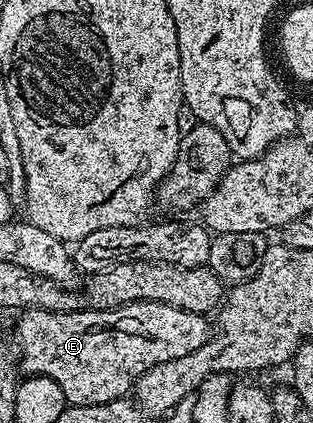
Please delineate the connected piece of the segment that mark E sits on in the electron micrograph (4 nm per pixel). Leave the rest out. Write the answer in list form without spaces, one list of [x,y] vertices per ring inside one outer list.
[[[130,302],[127,306],[115,306],[113,310],[92,310],[89,308],[79,308],[76,310],[36,310],[27,309],[26,314],[18,322],[18,342],[16,341],[16,350],[20,355],[20,370],[23,375],[29,376],[39,374],[48,376],[60,384],[64,392],[67,403],[71,406],[95,406],[96,404],[108,404],[114,402],[117,398],[126,398],[133,391],[138,378],[148,372],[148,368],[156,368],[156,364],[164,364],[168,360],[180,360],[180,356],[188,356],[196,352],[205,342],[209,342],[212,337],[212,326],[208,321],[207,315],[188,312],[184,308],[176,308],[172,304],[160,304],[159,302]]]

